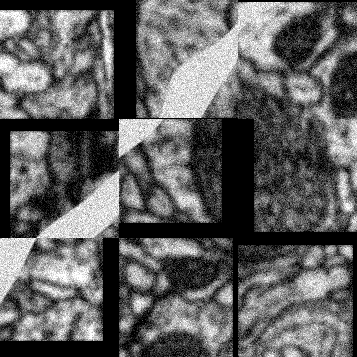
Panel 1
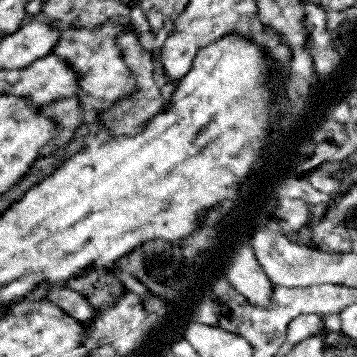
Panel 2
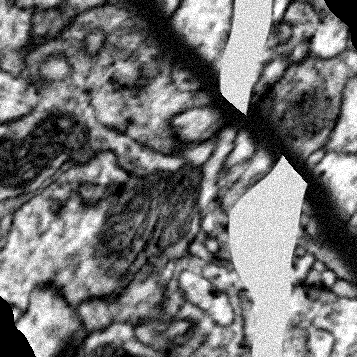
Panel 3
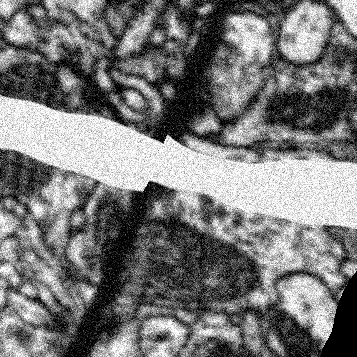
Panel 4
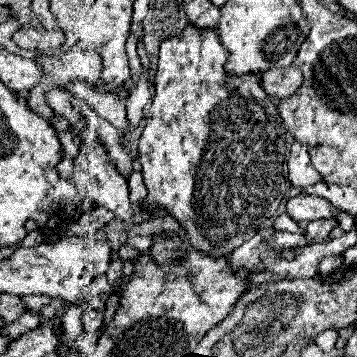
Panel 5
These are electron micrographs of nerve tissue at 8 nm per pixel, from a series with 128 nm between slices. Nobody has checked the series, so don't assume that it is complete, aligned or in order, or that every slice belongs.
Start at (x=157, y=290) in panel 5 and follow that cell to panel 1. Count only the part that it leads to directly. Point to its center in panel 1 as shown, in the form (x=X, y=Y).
(x=175, y=350)

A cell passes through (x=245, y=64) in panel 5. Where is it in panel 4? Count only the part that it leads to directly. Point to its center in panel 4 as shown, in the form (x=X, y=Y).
(x=316, y=339)

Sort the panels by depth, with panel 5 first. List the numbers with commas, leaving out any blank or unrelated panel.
5, 1, 4, 3, 2

